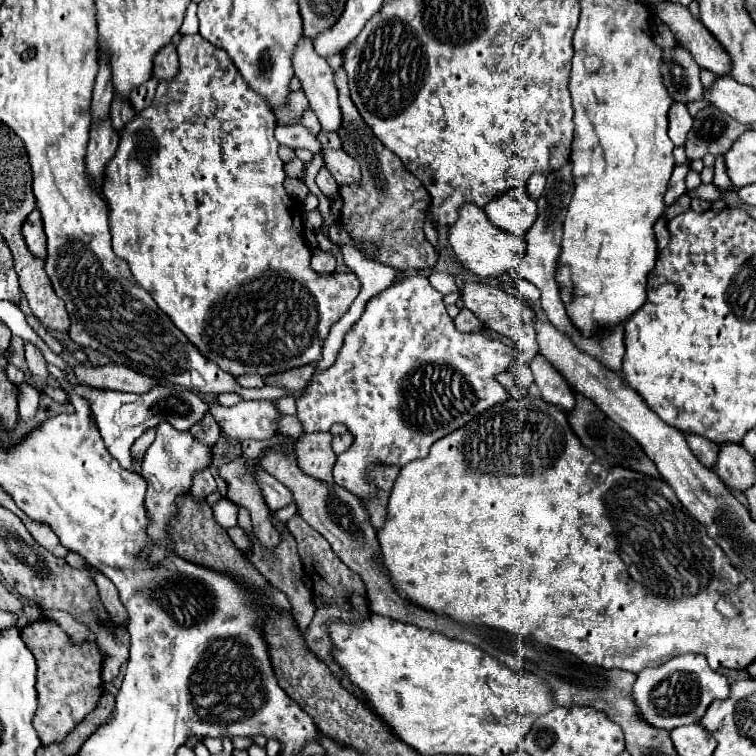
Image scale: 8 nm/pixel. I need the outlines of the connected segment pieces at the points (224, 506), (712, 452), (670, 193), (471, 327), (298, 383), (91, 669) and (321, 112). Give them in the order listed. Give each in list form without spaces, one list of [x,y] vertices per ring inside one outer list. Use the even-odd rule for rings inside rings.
[[[221,498],[213,506],[213,515],[216,522],[225,530],[237,525],[237,506],[227,498]]]
[[[687,434],[685,440],[687,440],[691,452],[695,454],[695,458],[697,458],[703,466],[707,466],[709,470],[713,470],[713,468],[715,468],[715,458],[717,458],[717,454],[719,454],[719,452],[717,452],[719,446],[715,446],[715,444],[709,442],[707,438],[699,438],[699,436],[695,436],[695,434]]]
[[[677,164],[673,168],[673,174],[671,174],[671,180],[669,180],[669,190],[665,194],[665,206],[671,206],[681,194],[685,194],[685,176],[689,172],[689,164]]]
[[[461,308],[459,316],[455,318],[455,328],[457,328],[459,332],[475,332],[475,330],[481,328],[481,322],[479,322],[479,318],[477,318],[471,310]]]
[[[299,366],[299,370],[287,370],[283,374],[271,374],[265,378],[265,384],[269,386],[283,386],[289,390],[303,390],[303,386],[307,386],[307,382],[311,380],[315,372],[315,366]]]
[[[45,618],[25,626],[21,638],[37,660],[37,712],[33,726],[41,738],[41,744],[61,742],[99,702],[103,694],[101,680],[101,662],[103,654],[95,642],[73,644],[69,636],[55,624]]]
[[[307,36],[299,40],[293,54],[293,70],[301,80],[301,88],[309,106],[317,114],[323,130],[337,130],[341,126],[341,110],[337,104],[337,88],[331,66],[325,58],[317,56]]]

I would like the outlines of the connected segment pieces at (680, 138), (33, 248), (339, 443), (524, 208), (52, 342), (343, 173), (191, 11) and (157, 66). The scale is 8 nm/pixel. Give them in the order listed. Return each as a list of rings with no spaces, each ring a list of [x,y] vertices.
[[[673,102],[669,110],[669,138],[675,146],[683,146],[687,132],[693,126],[693,118],[687,112],[687,106],[681,102]]]
[[[33,210],[25,224],[23,224],[23,236],[29,246],[29,252],[35,254],[37,258],[47,258],[47,246],[45,246],[45,232],[43,232],[43,220],[39,210]]]
[[[345,432],[345,434],[341,434],[341,436],[333,436],[333,442],[331,442],[333,452],[335,452],[335,454],[341,454],[343,450],[347,450],[347,448],[351,446],[351,442],[353,442],[353,436],[351,436],[349,432]]]
[[[525,186],[511,188],[485,206],[489,220],[511,234],[523,236],[537,218],[537,202],[529,198]]]
[[[29,316],[29,318],[27,318],[27,322],[29,322],[29,324],[33,326],[33,330],[41,336],[41,340],[43,340],[43,342],[45,342],[45,344],[55,352],[55,354],[59,354],[59,356],[61,356],[63,346],[61,346],[61,344],[59,344],[59,342],[57,342],[57,340],[55,340],[55,338],[53,338],[53,336],[51,336],[51,334],[49,334],[41,324],[39,324],[39,322],[37,322],[37,318],[35,318],[35,316]]]
[[[321,150],[325,168],[333,175],[338,185],[359,182],[359,164],[343,150]]]
[[[189,4],[187,12],[185,12],[185,18],[183,18],[183,24],[181,24],[181,30],[179,34],[195,34],[199,28],[199,20],[197,20],[197,4]]]
[[[173,44],[163,46],[153,58],[153,76],[157,80],[171,80],[179,70],[179,58]]]

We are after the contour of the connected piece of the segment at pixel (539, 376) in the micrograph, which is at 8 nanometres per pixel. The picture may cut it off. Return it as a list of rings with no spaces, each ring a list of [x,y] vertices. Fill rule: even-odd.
[[[535,356],[535,360],[531,362],[531,370],[535,376],[535,384],[541,390],[541,398],[545,402],[551,402],[553,406],[559,406],[561,410],[571,410],[571,406],[575,406],[575,394],[573,390],[567,386],[565,378],[559,376],[557,370],[553,370],[553,366],[543,358],[543,356]]]

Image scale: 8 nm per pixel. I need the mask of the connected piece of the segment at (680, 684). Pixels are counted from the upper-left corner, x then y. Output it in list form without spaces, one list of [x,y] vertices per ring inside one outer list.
[[[683,654],[679,658],[671,658],[671,662],[665,662],[663,666],[641,670],[633,686],[639,718],[661,730],[697,724],[713,700],[723,700],[727,696],[729,680],[723,674],[711,670],[701,654]]]

